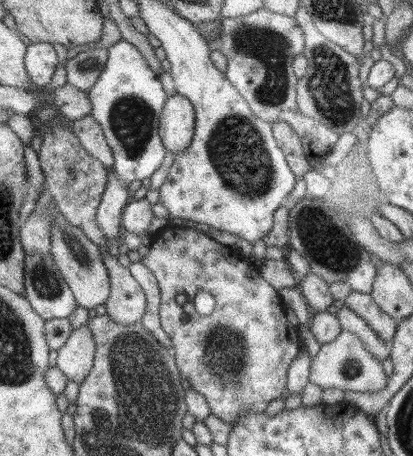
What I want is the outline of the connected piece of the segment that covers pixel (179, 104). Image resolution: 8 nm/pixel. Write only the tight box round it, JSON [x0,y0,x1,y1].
[158,94,195,154]

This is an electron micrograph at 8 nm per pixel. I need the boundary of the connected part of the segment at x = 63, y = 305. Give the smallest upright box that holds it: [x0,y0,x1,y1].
[24,251,76,319]

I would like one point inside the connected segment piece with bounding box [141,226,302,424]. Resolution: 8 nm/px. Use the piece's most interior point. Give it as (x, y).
(237, 358)

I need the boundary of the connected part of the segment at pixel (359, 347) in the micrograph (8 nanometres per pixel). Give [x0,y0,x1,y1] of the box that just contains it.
[309,330,388,392]

